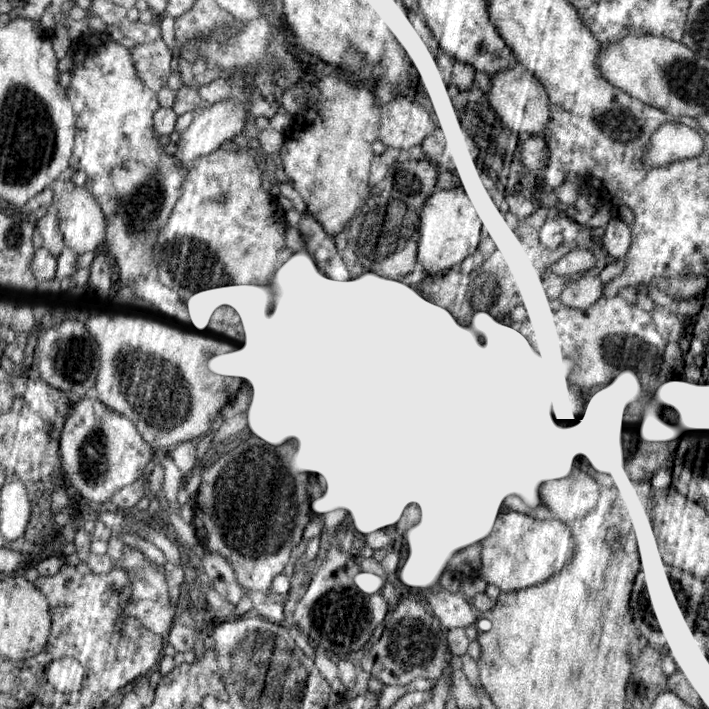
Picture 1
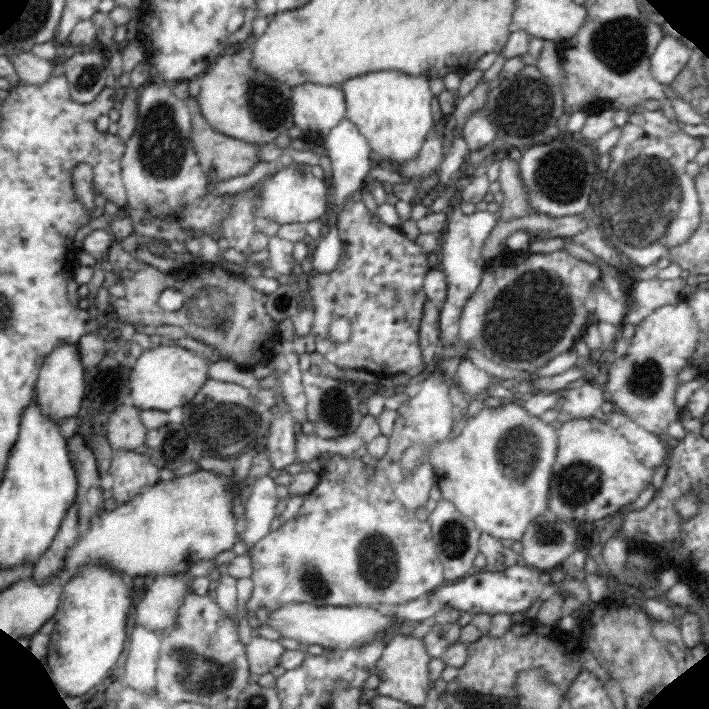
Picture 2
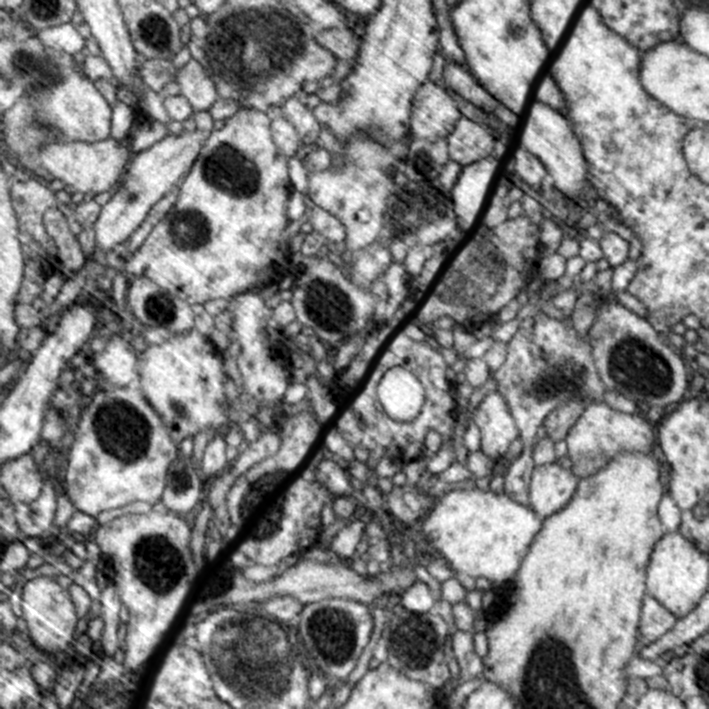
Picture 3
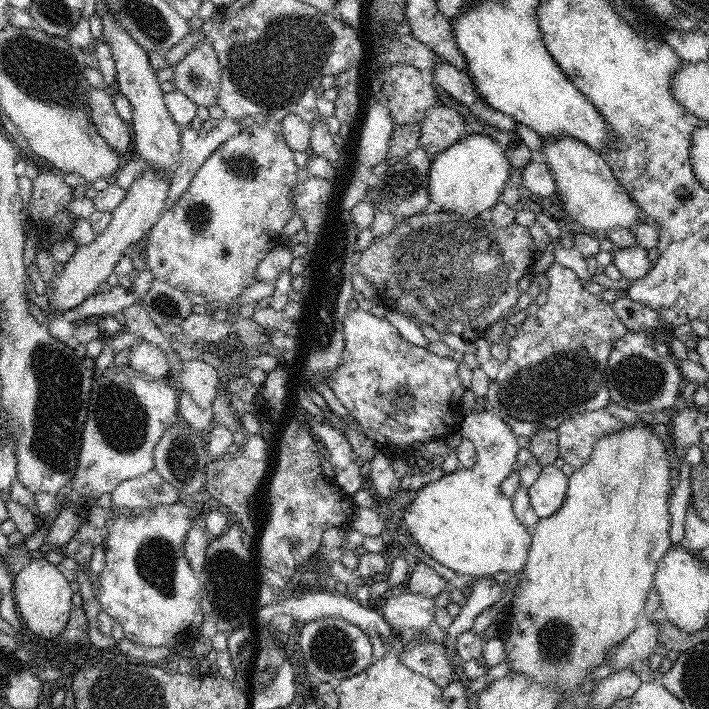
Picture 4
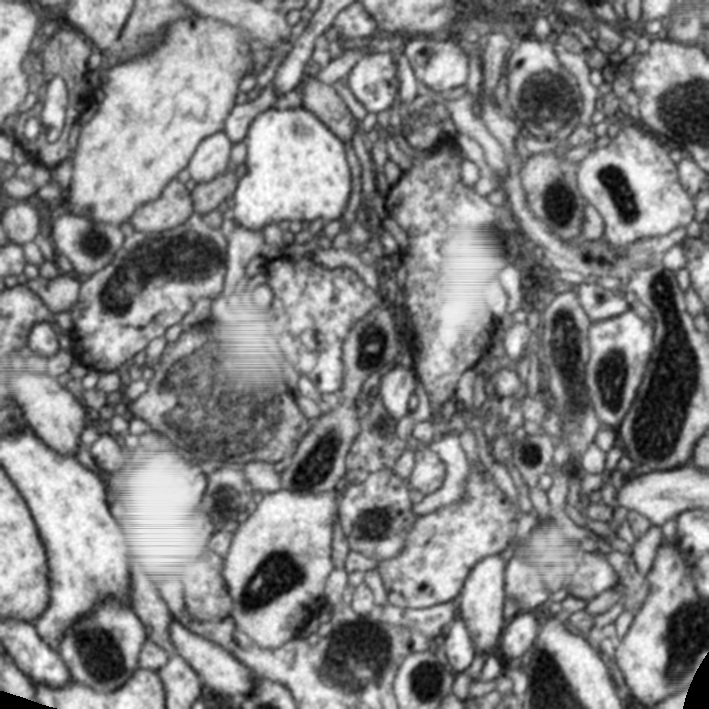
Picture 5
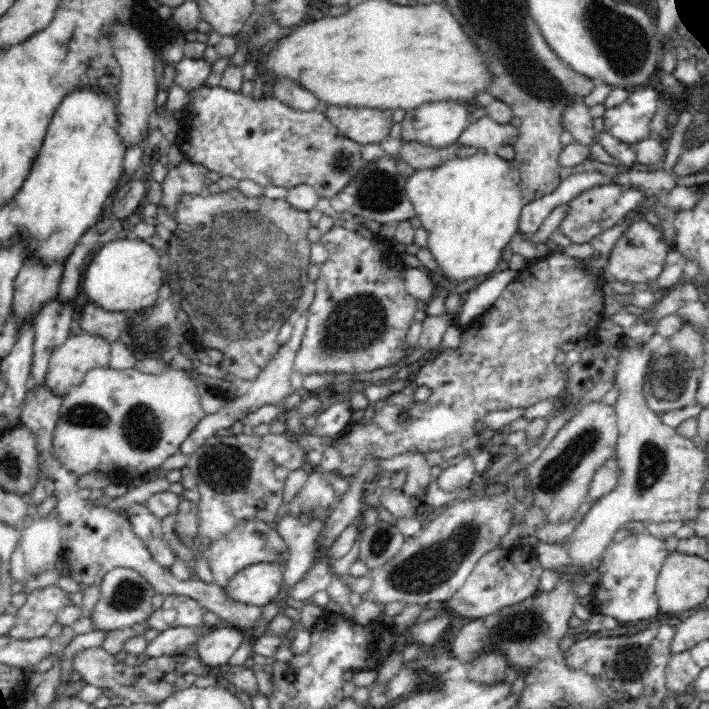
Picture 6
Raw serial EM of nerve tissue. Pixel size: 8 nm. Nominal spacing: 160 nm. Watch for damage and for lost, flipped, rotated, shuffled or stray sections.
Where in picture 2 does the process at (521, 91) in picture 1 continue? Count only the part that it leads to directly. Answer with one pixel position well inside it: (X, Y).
(60, 388)

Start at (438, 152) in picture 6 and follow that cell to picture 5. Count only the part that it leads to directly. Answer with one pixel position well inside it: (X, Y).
(205, 196)

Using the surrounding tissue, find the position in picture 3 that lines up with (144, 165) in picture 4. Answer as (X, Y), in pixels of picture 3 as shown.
(138, 167)

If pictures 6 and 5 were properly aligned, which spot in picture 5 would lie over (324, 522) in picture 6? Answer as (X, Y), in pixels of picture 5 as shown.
(473, 477)

